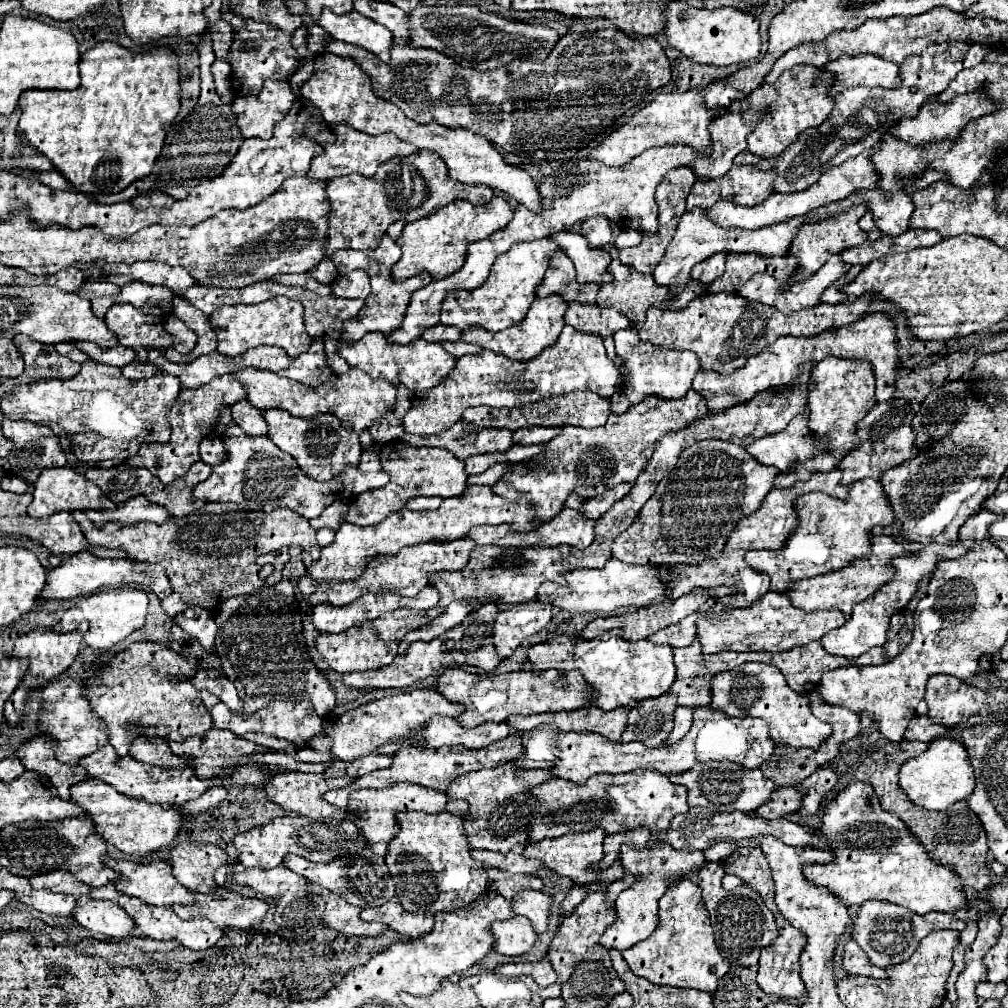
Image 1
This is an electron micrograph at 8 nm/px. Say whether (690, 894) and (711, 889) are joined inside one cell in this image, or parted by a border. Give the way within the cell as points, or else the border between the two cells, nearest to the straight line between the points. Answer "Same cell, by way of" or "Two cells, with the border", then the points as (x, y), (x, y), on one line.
Two cells, with the border (697, 884), (702, 889), (703, 901), (711, 918), (716, 944), (722, 956), (729, 960), (733, 966)

